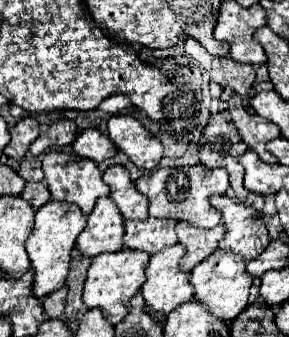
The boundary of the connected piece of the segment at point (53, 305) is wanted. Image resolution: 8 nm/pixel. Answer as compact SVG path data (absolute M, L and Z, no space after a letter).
M61 287L43 299L43 309L45 309L47 319L61 319L61 321L65 319L65 315L63 315L65 297L67 297L67 287Z

